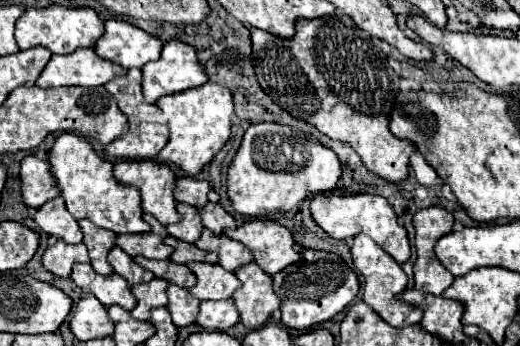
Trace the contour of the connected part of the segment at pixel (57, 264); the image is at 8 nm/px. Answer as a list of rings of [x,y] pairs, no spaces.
[[[57,241],[55,245],[49,245],[43,255],[43,265],[57,277],[69,277],[71,267],[77,263],[89,263],[87,247],[83,243],[69,245],[65,241]]]

